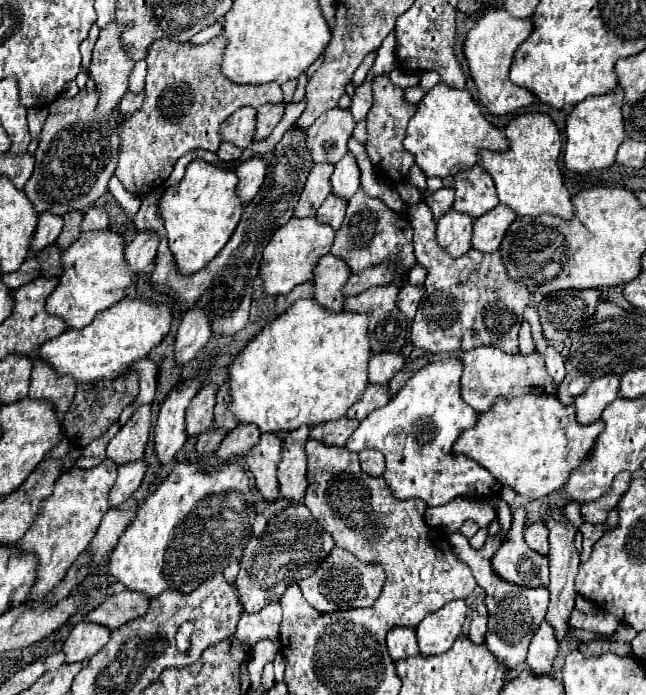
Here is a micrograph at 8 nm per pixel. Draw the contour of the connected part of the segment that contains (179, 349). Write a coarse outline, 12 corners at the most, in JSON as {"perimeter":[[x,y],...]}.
{"perimeter":[[190,309],[176,331],[174,361],[188,365],[210,339],[210,323]]}

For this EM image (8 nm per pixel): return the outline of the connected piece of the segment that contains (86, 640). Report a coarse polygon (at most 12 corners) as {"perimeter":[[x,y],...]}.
{"perimeter":[[80,621],[62,643],[64,663],[90,659],[110,631]]}

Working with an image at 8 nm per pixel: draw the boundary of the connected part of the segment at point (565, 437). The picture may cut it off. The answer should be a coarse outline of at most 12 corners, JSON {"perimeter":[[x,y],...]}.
{"perimeter":[[498,399],[454,443],[526,499],[558,491],[602,421]]}

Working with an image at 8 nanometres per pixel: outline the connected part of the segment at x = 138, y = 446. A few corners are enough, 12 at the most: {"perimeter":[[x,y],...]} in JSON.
{"perimeter":[[150,405],[134,411],[110,439],[116,465],[140,461],[150,435]]}

